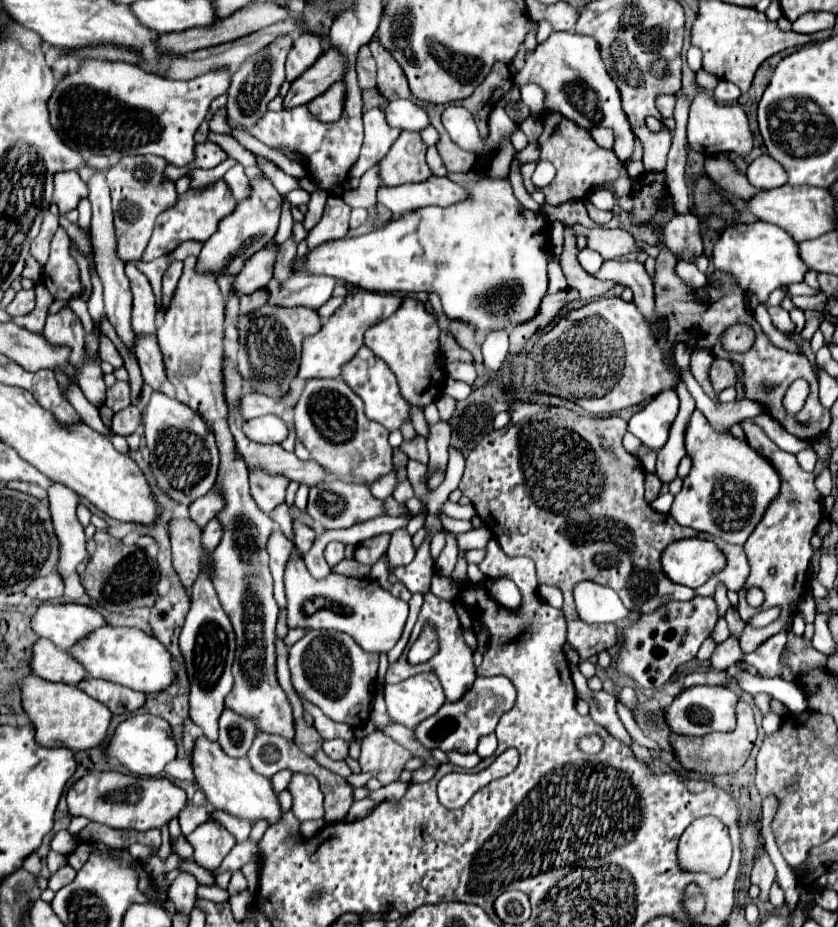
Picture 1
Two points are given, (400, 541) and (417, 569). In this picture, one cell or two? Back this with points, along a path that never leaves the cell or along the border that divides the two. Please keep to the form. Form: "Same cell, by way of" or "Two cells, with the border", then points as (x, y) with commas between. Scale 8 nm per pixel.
Two cells, with the border (391, 571), (393, 569), (409, 565), (409, 563), (411, 563), (411, 561), (413, 561), (413, 559), (415, 558), (416, 550)

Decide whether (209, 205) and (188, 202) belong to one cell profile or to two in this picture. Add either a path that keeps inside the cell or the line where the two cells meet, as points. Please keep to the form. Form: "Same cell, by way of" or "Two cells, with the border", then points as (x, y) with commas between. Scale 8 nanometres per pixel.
Same cell, by way of (199, 201)

